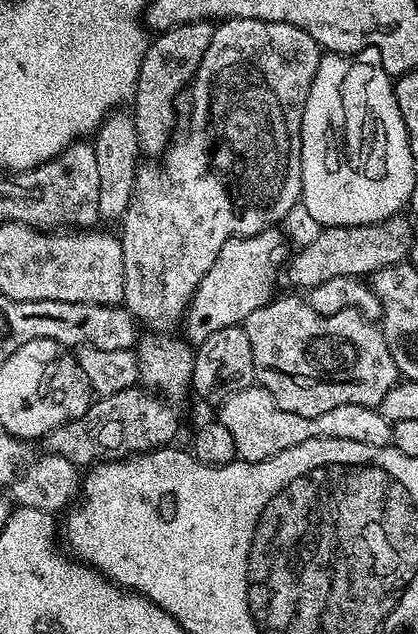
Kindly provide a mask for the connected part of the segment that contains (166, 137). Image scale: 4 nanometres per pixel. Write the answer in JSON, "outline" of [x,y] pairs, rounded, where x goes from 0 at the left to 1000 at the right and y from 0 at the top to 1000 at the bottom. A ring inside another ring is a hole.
{"outline":[[[507,35],[450,36],[435,43],[411,43],[407,49],[383,50],[376,62],[347,76],[347,88],[337,98],[328,140],[316,151],[313,180],[328,205],[328,227],[356,248],[376,248],[392,240],[416,218],[414,199],[423,194],[423,148],[440,145],[462,129],[462,117],[486,96],[486,84],[495,84],[495,71],[505,71],[514,43]]]}

